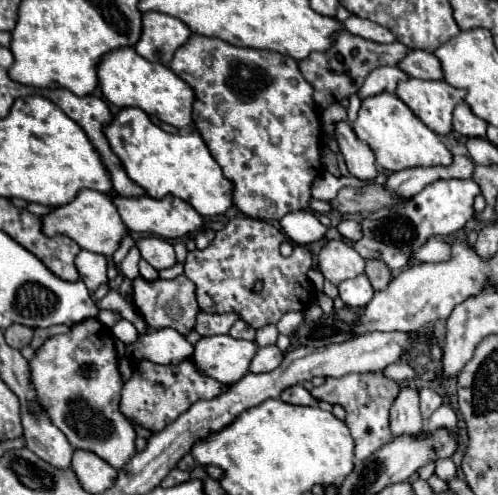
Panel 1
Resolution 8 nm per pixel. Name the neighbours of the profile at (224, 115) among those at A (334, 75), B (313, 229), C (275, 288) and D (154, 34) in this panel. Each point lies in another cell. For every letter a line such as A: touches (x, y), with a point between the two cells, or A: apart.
A: touches (309, 85)
B: touches (292, 212)
C: touches (255, 217)
D: touches (179, 47)

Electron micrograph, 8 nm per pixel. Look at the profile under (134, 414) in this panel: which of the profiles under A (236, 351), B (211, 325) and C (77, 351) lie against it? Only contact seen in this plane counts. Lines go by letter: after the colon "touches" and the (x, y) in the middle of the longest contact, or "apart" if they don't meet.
A: touches (206, 376)
B: apart
C: touches (119, 402)

